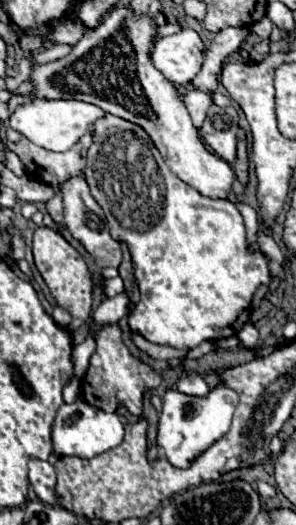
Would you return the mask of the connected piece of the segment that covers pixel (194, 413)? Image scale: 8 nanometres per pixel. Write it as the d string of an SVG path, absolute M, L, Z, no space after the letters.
M216 386L206 398L186 396L178 390L168 390L164 396L164 408L158 422L156 444L162 448L164 458L176 468L188 468L192 460L206 452L216 440L220 440L232 422L232 414L238 404L238 394L226 386Z

